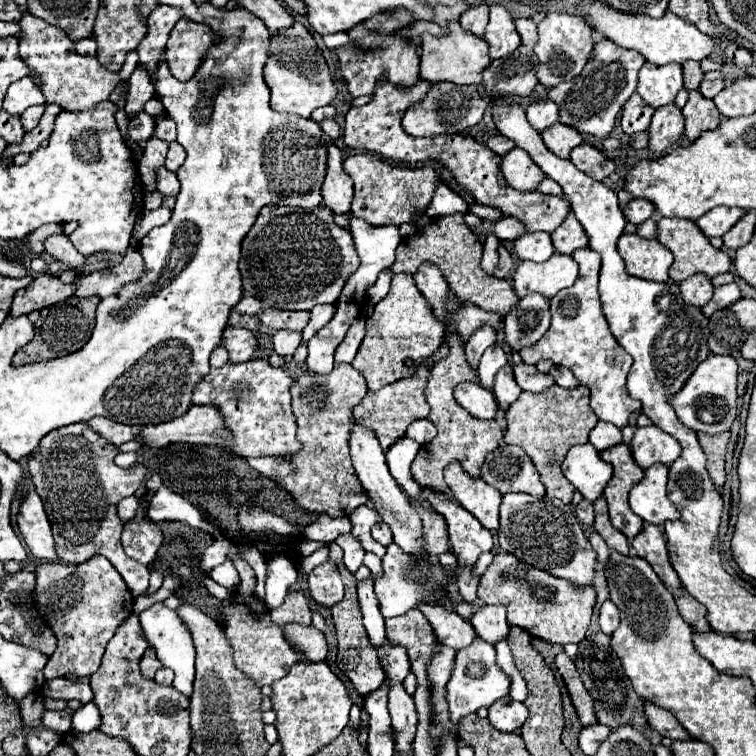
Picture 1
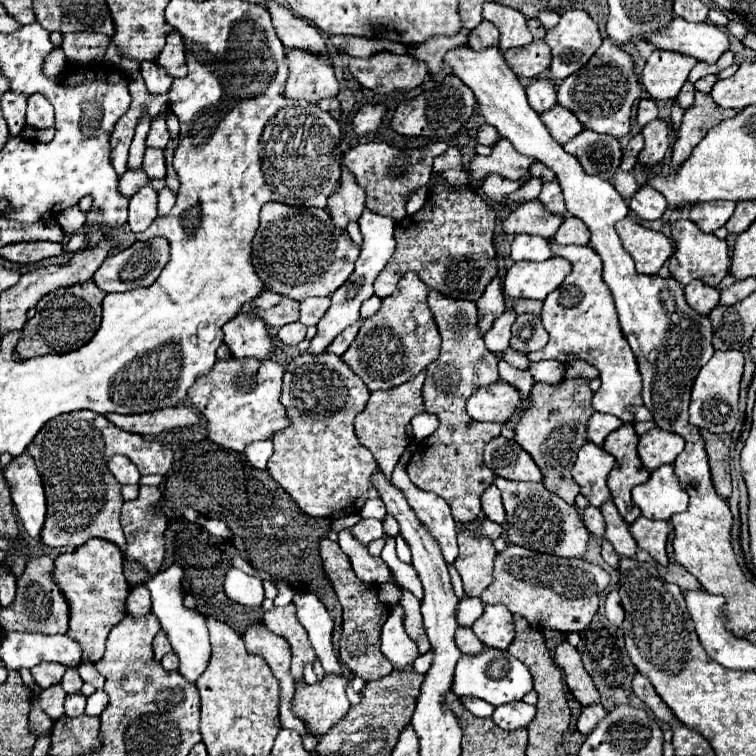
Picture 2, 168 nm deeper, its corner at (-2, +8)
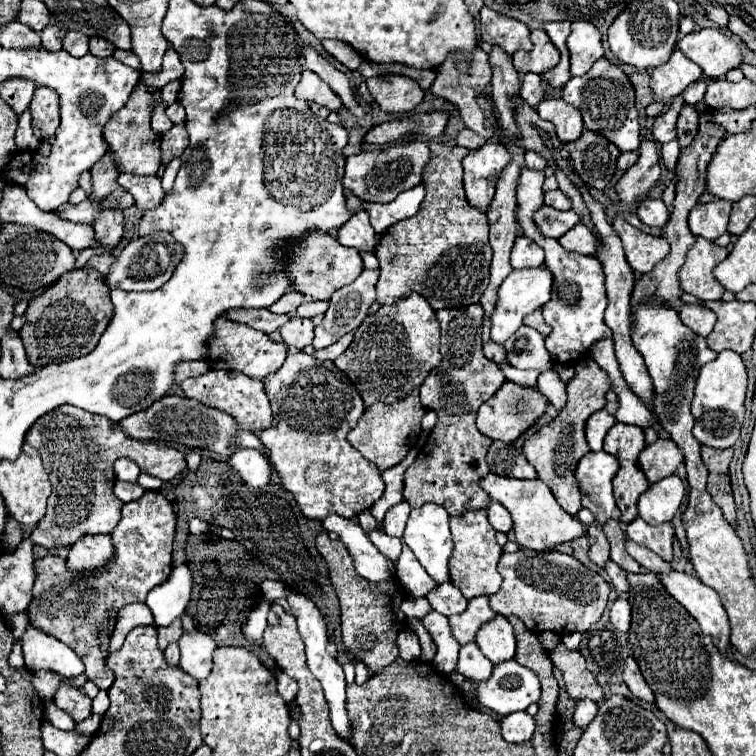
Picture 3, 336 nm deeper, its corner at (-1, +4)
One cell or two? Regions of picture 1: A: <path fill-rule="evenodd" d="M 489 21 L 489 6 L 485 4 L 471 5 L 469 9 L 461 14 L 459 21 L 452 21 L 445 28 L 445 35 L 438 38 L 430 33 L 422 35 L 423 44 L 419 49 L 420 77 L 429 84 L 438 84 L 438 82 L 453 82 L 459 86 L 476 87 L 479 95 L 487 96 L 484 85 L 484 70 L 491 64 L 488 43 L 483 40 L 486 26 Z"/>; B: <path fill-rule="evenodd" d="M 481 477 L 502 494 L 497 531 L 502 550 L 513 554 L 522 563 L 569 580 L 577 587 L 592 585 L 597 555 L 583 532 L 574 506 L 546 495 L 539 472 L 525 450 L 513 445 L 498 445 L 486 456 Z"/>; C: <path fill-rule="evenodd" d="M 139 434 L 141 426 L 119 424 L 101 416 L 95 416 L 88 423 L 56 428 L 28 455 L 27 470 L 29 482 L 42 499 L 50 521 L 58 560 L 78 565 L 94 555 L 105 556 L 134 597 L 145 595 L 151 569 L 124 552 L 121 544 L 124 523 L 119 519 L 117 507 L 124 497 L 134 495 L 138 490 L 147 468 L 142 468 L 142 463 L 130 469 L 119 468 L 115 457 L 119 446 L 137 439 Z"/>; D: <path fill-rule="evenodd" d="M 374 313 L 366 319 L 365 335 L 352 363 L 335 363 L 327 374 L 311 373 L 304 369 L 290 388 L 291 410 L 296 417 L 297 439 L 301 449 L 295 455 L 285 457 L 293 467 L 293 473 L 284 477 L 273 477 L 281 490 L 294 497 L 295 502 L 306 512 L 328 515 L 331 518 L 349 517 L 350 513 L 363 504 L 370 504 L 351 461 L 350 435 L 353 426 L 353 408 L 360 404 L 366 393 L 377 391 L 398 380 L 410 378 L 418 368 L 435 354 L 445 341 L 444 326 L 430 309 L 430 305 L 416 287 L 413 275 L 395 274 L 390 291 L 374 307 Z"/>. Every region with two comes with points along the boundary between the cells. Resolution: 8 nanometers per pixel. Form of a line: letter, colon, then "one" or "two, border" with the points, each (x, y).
A: two, border (459, 21), (459, 25), (464, 30), (471, 31), (482, 38)
B: two, border (502, 494), (514, 491), (545, 495)
C: two, border (86, 423), (99, 435), (118, 446)
D: two, border (351, 363), (364, 379), (369, 390)

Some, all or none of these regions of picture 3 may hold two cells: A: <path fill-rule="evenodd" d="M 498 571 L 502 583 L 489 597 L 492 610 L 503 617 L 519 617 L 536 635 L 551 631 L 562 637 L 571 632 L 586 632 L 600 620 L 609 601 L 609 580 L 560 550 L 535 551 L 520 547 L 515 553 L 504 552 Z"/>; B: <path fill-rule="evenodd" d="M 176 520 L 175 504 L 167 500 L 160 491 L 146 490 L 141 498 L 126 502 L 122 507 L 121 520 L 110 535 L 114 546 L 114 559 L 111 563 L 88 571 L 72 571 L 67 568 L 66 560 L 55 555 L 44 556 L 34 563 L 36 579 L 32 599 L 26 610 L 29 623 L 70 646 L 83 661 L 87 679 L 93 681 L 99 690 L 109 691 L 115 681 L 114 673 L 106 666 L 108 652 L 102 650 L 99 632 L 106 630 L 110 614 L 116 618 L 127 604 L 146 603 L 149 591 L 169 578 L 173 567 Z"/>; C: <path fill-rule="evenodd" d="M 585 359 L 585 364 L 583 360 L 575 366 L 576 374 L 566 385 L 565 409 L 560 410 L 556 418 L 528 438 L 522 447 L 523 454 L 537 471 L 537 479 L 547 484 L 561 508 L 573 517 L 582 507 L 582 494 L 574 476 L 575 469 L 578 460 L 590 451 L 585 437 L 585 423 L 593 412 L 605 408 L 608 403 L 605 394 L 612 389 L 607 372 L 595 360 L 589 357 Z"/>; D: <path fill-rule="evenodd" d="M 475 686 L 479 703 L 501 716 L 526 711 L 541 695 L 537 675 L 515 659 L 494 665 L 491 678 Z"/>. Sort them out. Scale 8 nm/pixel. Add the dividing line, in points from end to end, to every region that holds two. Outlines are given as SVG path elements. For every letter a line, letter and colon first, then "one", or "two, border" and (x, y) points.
A: one
B: one
C: one
D: one

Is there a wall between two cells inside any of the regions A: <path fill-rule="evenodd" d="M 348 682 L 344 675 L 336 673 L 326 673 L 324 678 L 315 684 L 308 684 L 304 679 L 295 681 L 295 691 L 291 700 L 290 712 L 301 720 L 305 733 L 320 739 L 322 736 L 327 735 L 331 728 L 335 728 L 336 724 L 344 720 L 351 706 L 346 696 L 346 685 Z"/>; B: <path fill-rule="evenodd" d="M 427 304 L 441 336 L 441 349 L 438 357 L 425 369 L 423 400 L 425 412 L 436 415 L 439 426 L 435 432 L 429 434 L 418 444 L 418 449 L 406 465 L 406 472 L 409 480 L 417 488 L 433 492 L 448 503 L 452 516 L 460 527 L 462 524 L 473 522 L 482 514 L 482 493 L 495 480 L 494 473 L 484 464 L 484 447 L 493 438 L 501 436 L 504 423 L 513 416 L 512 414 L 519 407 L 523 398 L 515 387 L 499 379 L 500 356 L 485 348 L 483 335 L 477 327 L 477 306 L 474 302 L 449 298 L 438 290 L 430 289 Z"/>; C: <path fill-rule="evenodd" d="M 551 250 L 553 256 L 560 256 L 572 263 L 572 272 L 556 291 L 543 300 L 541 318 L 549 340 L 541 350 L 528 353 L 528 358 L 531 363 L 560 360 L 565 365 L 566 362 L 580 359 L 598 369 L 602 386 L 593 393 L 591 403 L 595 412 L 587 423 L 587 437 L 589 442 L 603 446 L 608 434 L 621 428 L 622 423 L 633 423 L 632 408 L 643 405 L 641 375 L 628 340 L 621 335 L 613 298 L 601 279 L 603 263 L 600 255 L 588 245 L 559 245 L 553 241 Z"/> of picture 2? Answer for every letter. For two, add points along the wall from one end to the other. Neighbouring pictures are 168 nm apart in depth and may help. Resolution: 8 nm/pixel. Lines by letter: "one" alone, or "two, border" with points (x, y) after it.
A: one
B: two, border (498, 379), (478, 387), (467, 398), (464, 406), (467, 413), (474, 419), (503, 423)
C: two, border (595, 411), (611, 413), (623, 422)

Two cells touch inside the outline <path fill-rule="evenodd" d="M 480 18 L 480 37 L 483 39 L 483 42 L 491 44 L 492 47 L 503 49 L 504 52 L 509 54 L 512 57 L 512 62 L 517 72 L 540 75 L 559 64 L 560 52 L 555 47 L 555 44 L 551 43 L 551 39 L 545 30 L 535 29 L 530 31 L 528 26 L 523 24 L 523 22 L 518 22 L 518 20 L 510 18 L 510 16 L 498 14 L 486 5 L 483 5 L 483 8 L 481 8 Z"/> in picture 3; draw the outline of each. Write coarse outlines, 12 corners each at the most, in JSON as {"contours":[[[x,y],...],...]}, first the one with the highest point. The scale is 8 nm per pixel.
{"contours":[[[486,5],[480,18],[483,42],[511,57],[533,48],[523,22]],[[545,30],[530,31],[531,51],[512,56],[517,72],[540,75],[559,64]]]}

